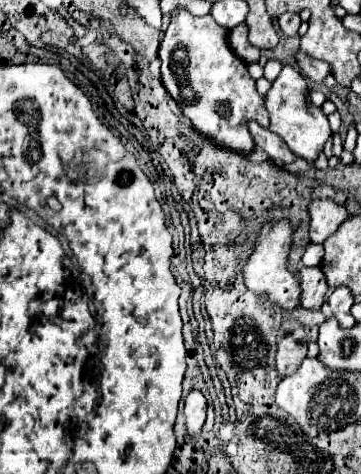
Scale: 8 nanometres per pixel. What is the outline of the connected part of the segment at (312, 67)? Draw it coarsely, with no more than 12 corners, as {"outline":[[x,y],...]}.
{"outline":[[297,54],[297,62],[309,80],[323,84],[331,74],[327,62]]}

